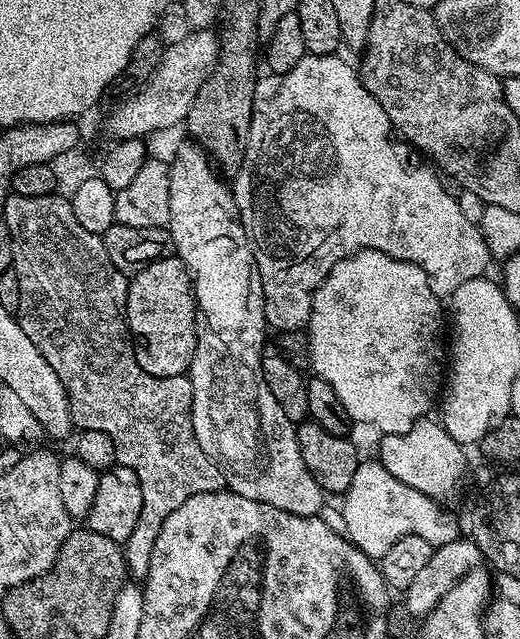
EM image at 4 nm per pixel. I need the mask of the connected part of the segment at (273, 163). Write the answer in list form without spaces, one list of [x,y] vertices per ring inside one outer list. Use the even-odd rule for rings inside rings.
[[[306,53],[301,60],[297,60],[297,64],[293,64],[293,68],[289,68],[289,72],[268,73],[267,78],[260,77],[255,83],[249,140],[241,168],[233,178],[233,193],[239,209],[239,219],[245,228],[247,239],[251,241],[251,251],[263,281],[267,325],[275,332],[303,330],[311,321],[311,305],[315,289],[326,280],[337,263],[351,254],[356,254],[358,250],[385,252],[402,262],[417,264],[426,272],[427,282],[440,300],[450,299],[451,294],[457,292],[461,284],[465,284],[465,280],[484,277],[488,273],[487,261],[491,262],[493,258],[480,227],[468,220],[465,212],[461,212],[458,198],[445,193],[445,188],[441,188],[439,183],[439,174],[430,165],[423,166],[424,159],[412,147],[393,137],[391,121],[389,116],[385,116],[385,108],[381,108],[381,104],[377,104],[374,96],[367,91],[360,71],[356,67],[354,70],[345,59],[339,57],[332,54]]]

